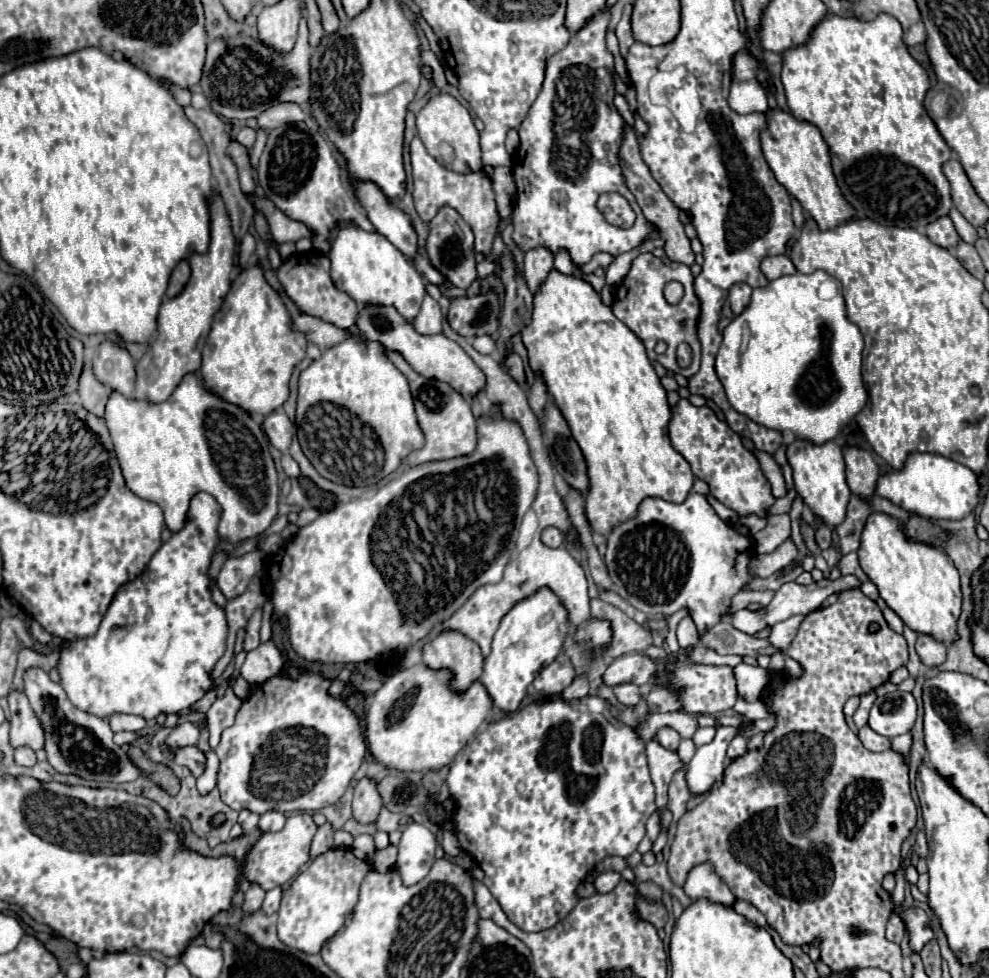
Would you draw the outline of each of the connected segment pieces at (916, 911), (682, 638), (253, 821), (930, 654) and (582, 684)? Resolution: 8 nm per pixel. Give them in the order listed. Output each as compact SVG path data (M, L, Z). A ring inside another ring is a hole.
M897 870L895 876L897 876L897 886L895 886L893 894L891 894L893 906L895 906L893 912L905 922L905 926L909 930L909 948L911 948L911 952L917 954L933 938L933 930L929 926L929 916L921 908L917 908L917 906L905 908L903 906L903 902L905 902L905 898L903 898L903 888L905 888L903 870Z
M685 616L679 626L677 626L677 638L679 638L679 646L685 648L685 646L695 646L699 642L699 636L697 636L697 628L695 628L695 622L691 622L691 616Z
M241 810L239 812L239 820L237 820L245 832L249 830L255 830L257 828L257 822L259 822L259 816L255 812L249 812L249 810Z
M919 634L917 638L917 654L921 658L921 662L925 666L937 666L941 662L945 662L945 654L947 654L947 646L935 638L931 638L929 634Z
M579 674L575 676L573 684L567 686L567 690L563 690L563 698L565 700L571 700L571 698L585 698L589 694L589 680L587 680L587 674Z

